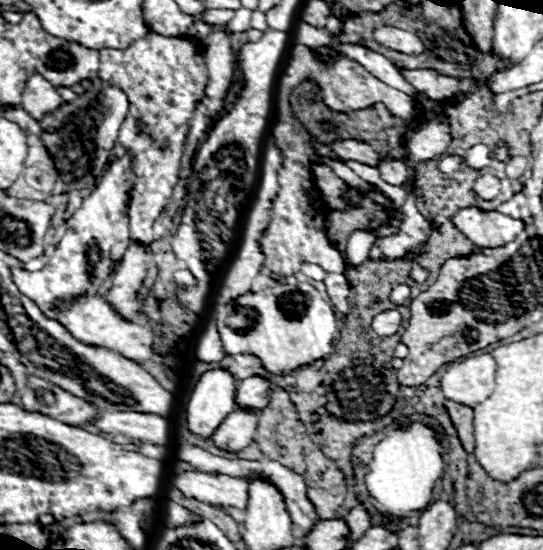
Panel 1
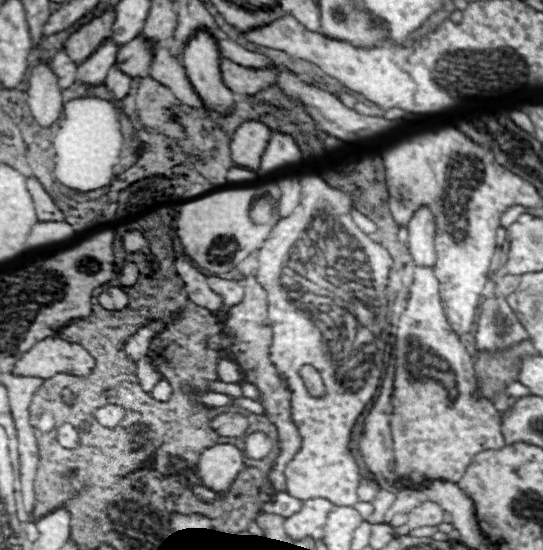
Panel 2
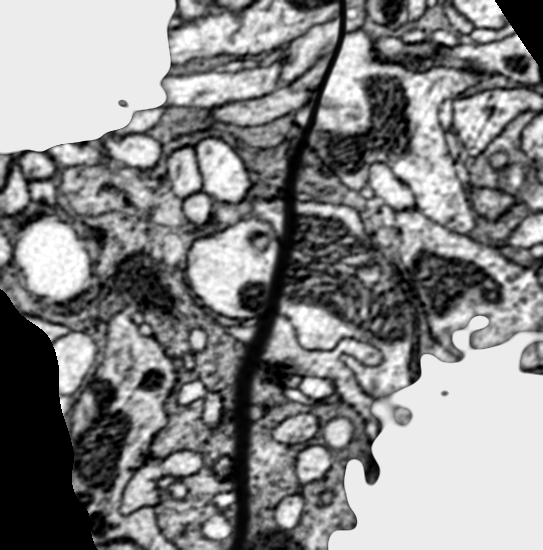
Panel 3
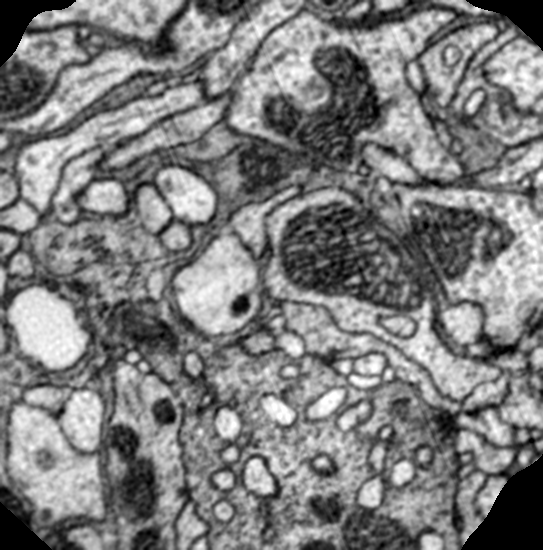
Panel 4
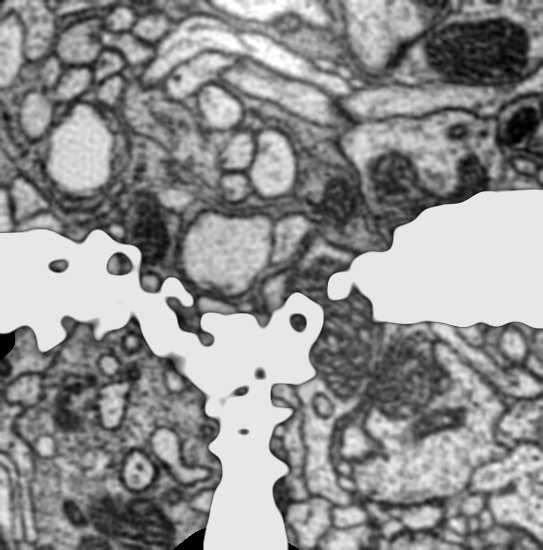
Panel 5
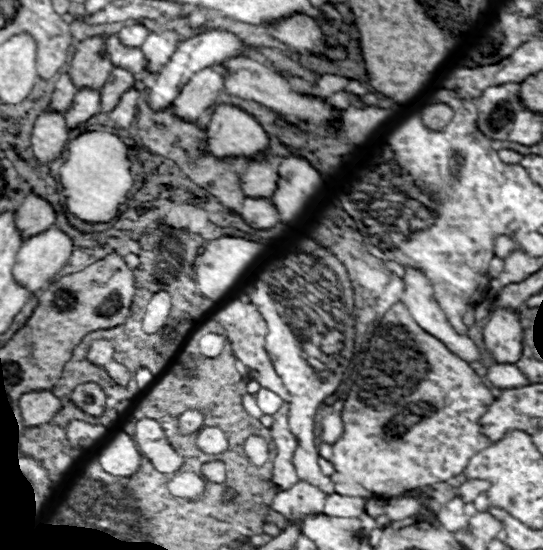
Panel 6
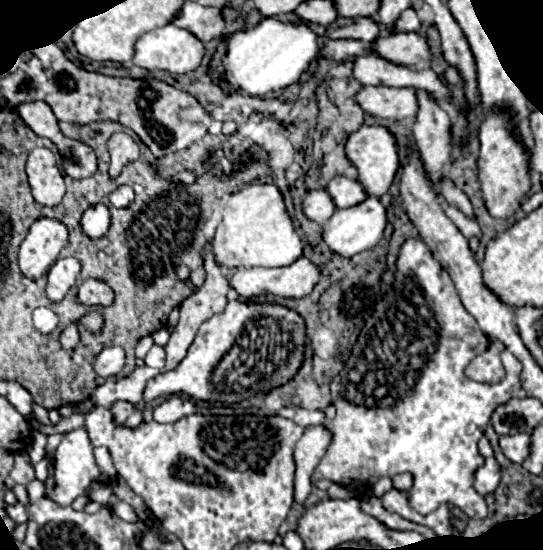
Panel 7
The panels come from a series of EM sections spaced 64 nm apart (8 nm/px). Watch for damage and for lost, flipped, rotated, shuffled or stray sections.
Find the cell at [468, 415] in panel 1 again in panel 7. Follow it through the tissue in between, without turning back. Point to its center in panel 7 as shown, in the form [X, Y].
[207, 24]

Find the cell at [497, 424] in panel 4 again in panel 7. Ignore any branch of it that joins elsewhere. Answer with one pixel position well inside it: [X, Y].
[216, 482]

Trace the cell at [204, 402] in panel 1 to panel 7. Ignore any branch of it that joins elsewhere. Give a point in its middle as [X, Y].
[352, 230]

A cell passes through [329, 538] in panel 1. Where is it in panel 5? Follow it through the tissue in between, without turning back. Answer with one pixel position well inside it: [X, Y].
[110, 63]

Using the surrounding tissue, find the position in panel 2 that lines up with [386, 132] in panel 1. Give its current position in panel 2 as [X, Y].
[177, 430]

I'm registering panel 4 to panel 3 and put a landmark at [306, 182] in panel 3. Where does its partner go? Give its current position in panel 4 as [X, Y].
[299, 174]

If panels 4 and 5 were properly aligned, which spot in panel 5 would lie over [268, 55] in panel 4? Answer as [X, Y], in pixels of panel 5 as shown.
[432, 124]

